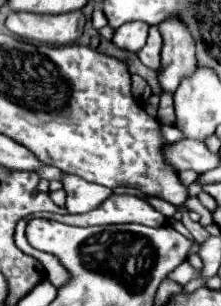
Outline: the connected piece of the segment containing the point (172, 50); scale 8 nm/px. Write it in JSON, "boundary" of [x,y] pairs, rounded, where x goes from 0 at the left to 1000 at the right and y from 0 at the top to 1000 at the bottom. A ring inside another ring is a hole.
{"boundary":[[[760,62],[715,82],[742,147],[733,147],[733,199],[715,225],[715,271],[733,297],[796,304],[814,258],[869,245],[887,225],[878,186],[878,127],[851,108],[842,82],[805,62]]]}

